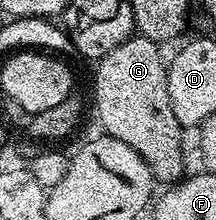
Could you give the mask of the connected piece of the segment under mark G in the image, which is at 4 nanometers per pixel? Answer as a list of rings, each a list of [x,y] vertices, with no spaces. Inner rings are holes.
[[[139,33],[133,34],[131,39],[122,41],[122,45],[118,45],[118,49],[114,49],[110,53],[106,53],[99,61],[95,64],[96,67],[96,84],[93,85],[92,91],[96,94],[96,115],[100,118],[100,123],[104,126],[102,129],[105,136],[112,136],[117,138],[118,141],[125,142],[131,149],[134,149],[138,153],[139,157],[142,157],[147,167],[150,168],[153,178],[160,184],[172,185],[179,182],[186,173],[184,171],[184,135],[185,132],[182,130],[178,117],[174,117],[174,109],[170,105],[170,89],[168,88],[168,69],[166,66],[166,59],[160,56],[162,51],[161,44],[155,43],[153,39],[147,39],[144,35]]]

